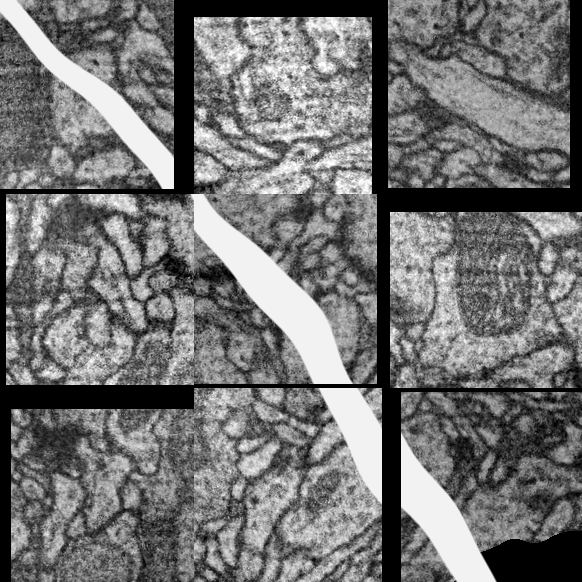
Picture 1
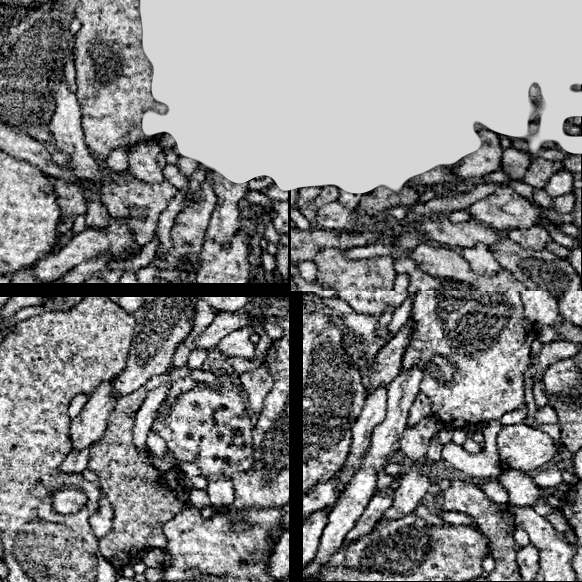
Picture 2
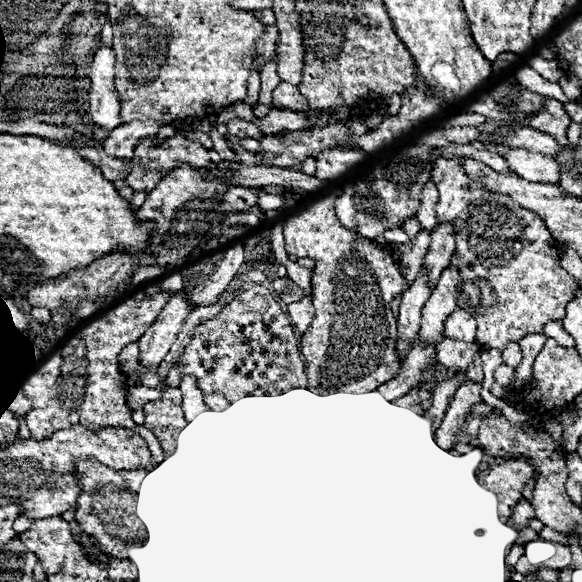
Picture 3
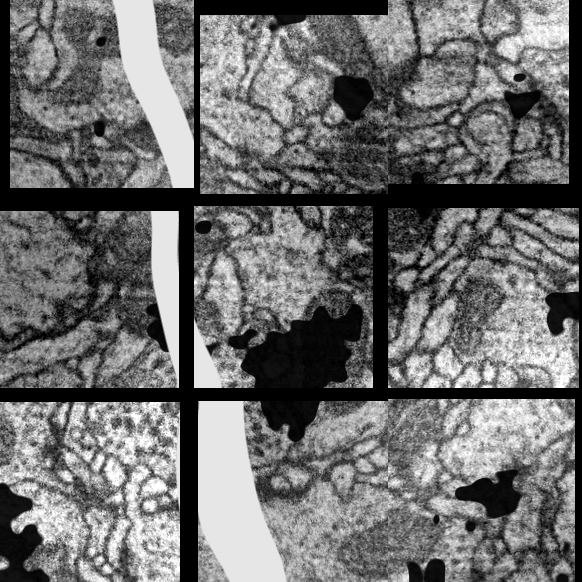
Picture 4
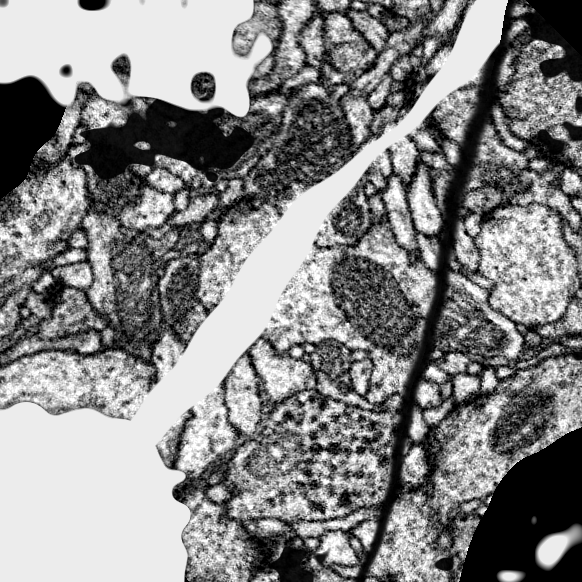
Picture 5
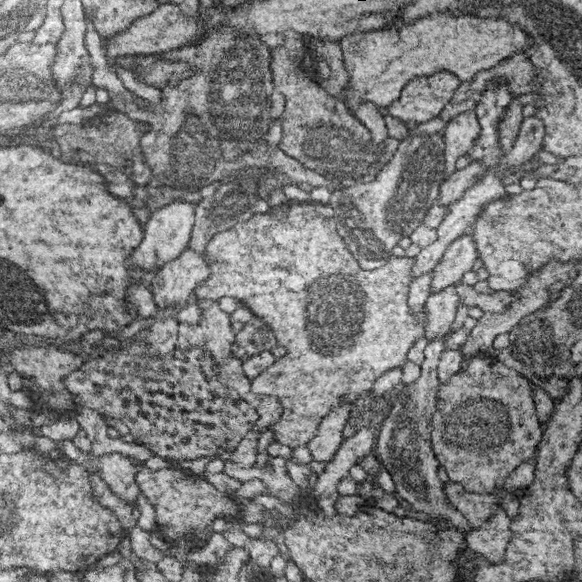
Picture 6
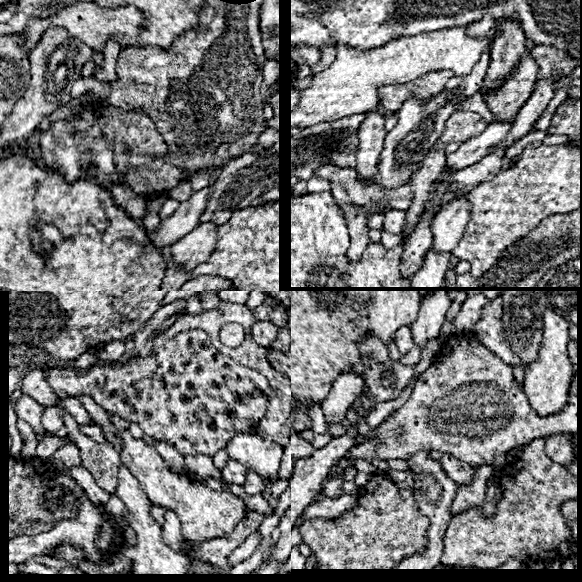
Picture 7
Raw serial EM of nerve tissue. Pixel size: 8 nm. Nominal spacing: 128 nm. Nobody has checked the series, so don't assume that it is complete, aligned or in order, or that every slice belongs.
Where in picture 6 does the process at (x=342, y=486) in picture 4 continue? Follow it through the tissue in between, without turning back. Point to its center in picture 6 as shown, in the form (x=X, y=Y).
(x=328, y=439)

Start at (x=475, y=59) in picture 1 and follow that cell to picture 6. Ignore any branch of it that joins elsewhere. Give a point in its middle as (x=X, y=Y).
(x=423, y=99)

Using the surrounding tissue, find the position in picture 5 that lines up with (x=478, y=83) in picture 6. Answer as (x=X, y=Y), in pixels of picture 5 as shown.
(x=284, y=3)

